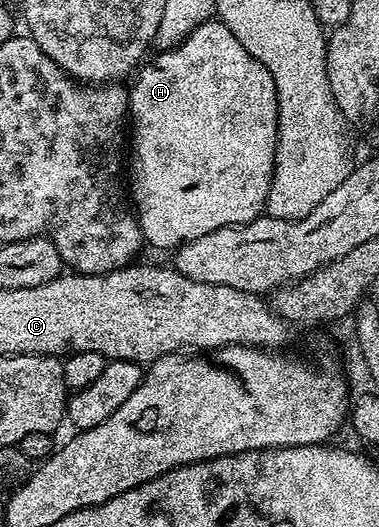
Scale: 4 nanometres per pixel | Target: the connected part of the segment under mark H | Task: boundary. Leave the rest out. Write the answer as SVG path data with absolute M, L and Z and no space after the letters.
M219 21L198 25L186 41L151 59L139 68L136 84L130 87L130 199L138 211L140 206L143 238L156 247L175 249L214 229L261 218L268 206L278 133L274 77L266 73L266 65L254 61Z

